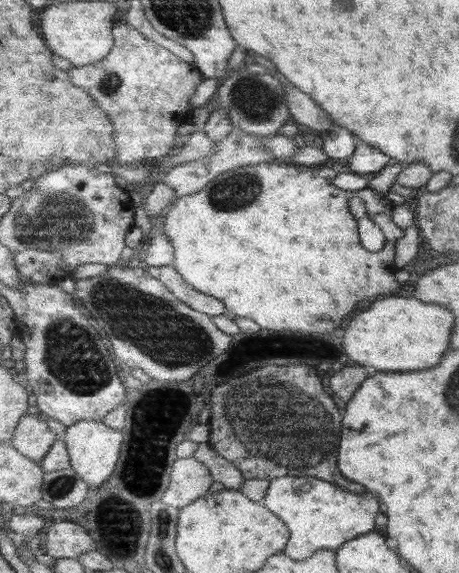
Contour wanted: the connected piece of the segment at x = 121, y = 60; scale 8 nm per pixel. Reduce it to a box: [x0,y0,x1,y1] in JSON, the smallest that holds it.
[68,22,205,166]

